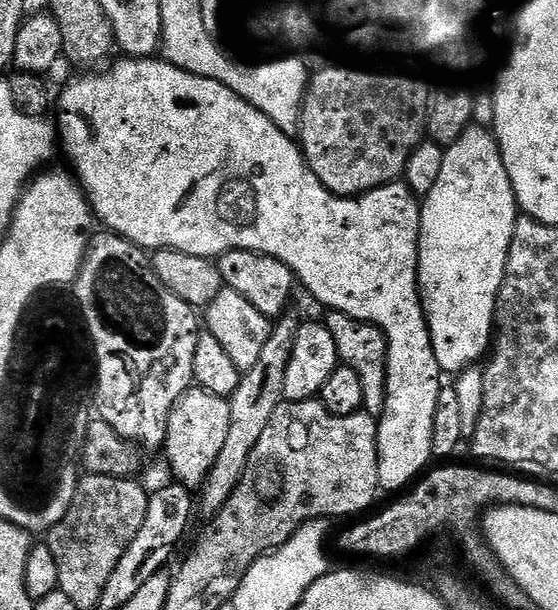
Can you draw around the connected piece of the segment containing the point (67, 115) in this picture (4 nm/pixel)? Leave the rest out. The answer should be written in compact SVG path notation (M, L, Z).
M119 58L112 68L104 67L94 74L79 74L76 80L71 80L63 88L63 93L57 96L59 118L57 117L58 143L61 152L67 155L72 164L74 175L77 177L94 219L103 223L106 231L123 236L144 250L172 248L185 254L197 254L208 258L218 258L227 252L249 250L257 254L265 254L269 258L277 258L289 270L294 272L295 279L300 285L307 287L307 292L319 304L324 304L335 314L351 316L363 324L373 324L383 331L387 340L387 401L383 407L382 416L378 417L379 425L379 486L384 493L399 494L408 486L414 485L424 475L425 469L432 463L433 426L437 418L437 402L445 387L445 373L437 362L437 354L433 348L427 315L423 312L423 299L419 297L419 214L420 201L406 183L396 182L364 192L362 196L344 198L331 195L325 185L311 173L307 161L303 159L300 145L288 135L274 126L264 112L259 111L231 88L226 88L219 80L210 80L204 76L194 76L191 72L168 64L163 58Z

